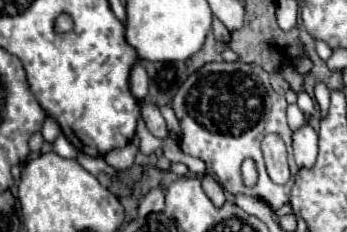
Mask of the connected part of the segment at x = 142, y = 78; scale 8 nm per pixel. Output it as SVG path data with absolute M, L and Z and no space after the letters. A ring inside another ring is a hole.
M136 64L130 74L130 90L138 100L144 100L144 96L148 94L148 74L142 64Z

